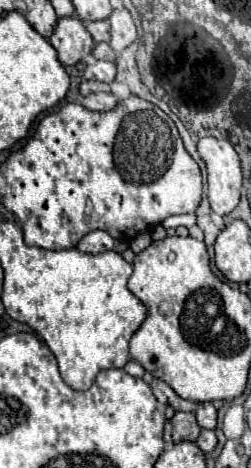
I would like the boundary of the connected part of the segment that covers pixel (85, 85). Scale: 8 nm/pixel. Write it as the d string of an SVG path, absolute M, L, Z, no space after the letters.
M82 81L80 83L80 93L82 95L90 95L90 93L110 93L110 87L106 83L100 83L100 81Z

